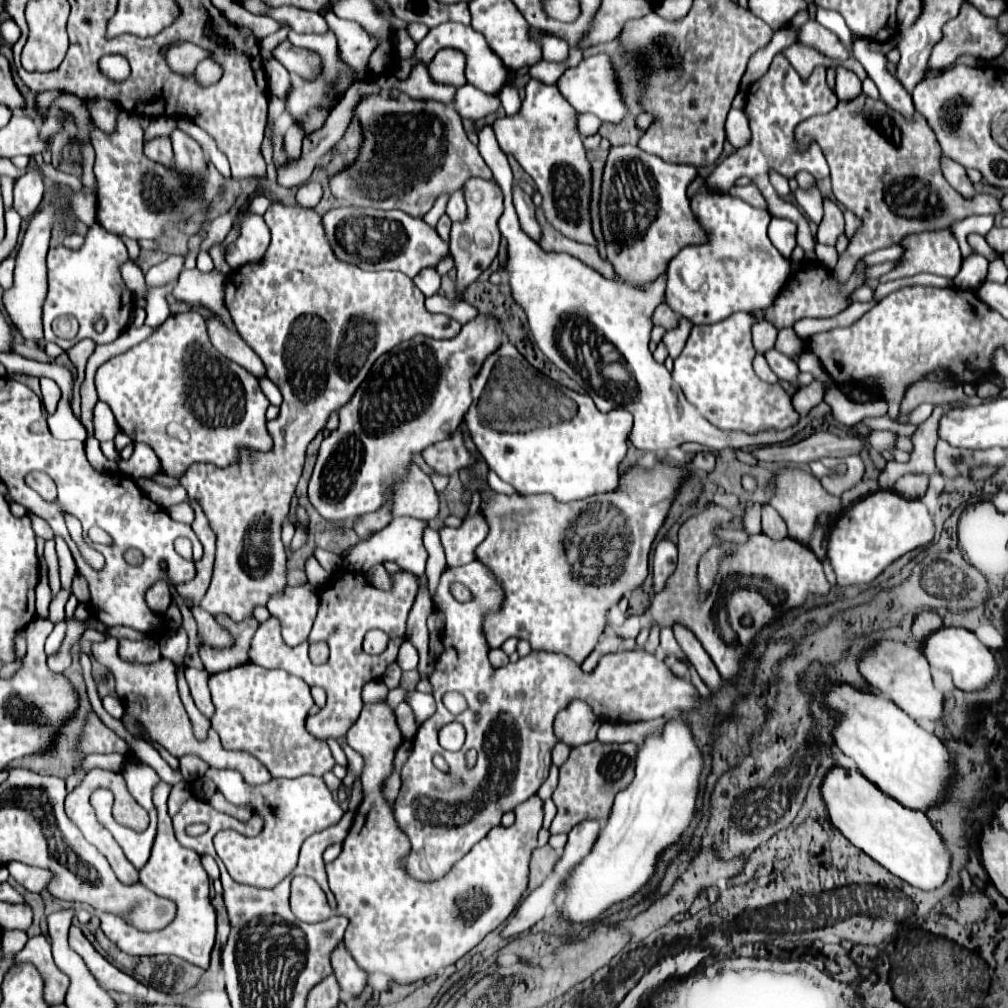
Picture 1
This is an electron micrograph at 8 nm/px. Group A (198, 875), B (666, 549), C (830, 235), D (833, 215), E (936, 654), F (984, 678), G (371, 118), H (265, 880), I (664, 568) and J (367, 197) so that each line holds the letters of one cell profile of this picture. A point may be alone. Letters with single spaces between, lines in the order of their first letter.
A
B I
C D
E F
G J
H

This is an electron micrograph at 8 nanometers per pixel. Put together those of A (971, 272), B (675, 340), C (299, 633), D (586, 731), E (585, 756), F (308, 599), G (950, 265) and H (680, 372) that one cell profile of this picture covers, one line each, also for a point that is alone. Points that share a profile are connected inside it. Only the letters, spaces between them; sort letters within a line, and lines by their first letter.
A
B
C F
D
E
G
H

